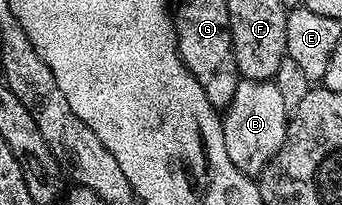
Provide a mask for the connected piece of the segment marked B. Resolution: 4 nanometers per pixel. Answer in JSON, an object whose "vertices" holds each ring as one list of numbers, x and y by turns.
{"vertices":[[241,79,234,91,234,97,230,99,228,108,223,110,224,138,226,139,226,151,230,154,230,163,238,167,238,171,249,175,259,175,270,159,278,155,282,143,286,139,290,110,282,103,281,92,276,86,275,80,271,81,246,81]]}

